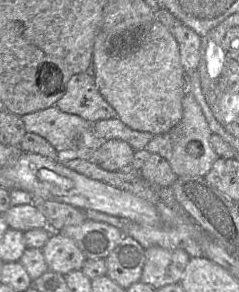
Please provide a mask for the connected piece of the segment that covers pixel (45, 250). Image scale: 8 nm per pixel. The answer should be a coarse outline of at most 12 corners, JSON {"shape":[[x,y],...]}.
{"shape":[[53,232],[41,250],[48,270],[81,270],[86,260],[75,242]]}

